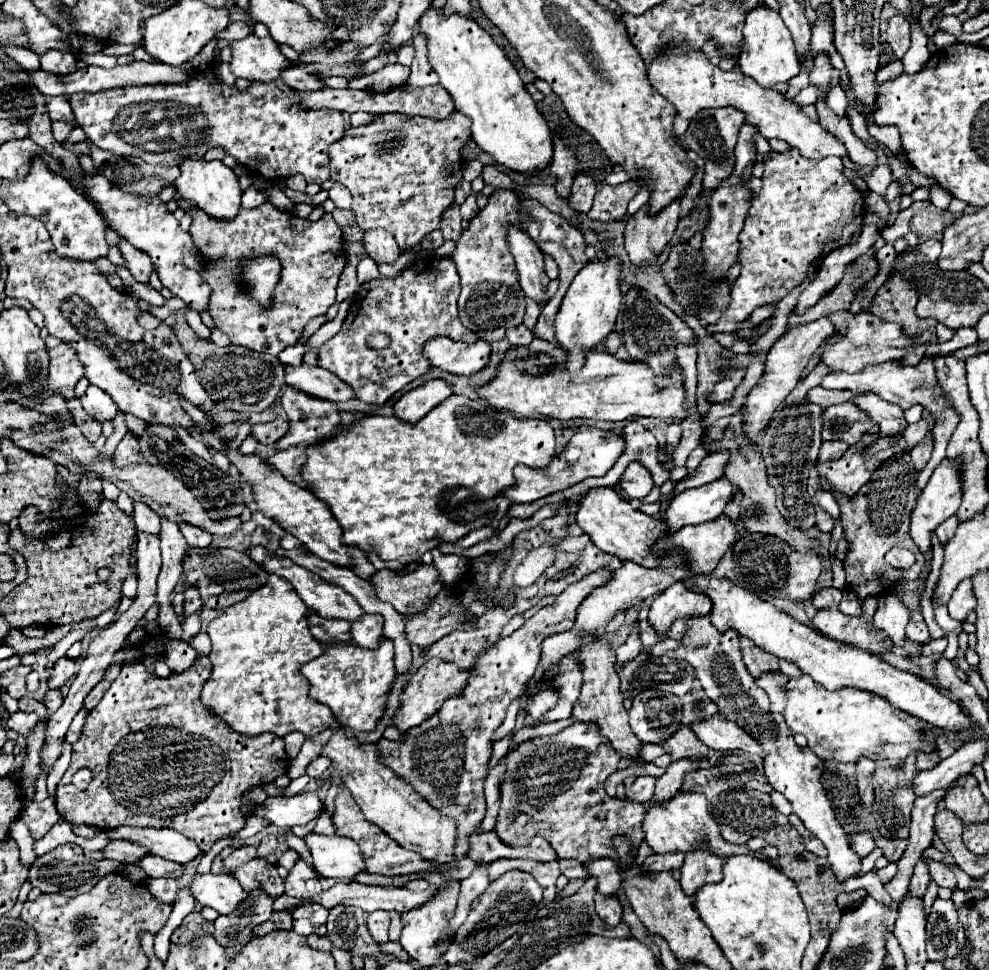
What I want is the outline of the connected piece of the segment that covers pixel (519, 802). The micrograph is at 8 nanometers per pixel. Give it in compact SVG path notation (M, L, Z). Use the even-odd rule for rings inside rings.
M573 723L571 727L563 729L557 735L551 737L537 737L523 741L515 745L511 751L507 751L505 763L505 775L499 781L499 793L501 793L501 809L495 823L495 833L499 839L513 847L529 845L529 841L535 835L541 835L549 831L549 845L557 851L559 859L577 859L581 863L609 857L613 861L619 861L615 847L611 849L611 843L615 837L627 837L631 845L631 861L637 857L637 849L645 837L641 825L643 817L647 813L647 805L629 803L623 799L611 799L605 793L605 781L611 773L617 771L619 755L615 749L611 749L611 743L595 729L595 725L583 725Z

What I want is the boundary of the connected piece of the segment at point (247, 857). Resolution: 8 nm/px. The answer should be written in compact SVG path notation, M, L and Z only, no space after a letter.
M237 847L225 861L223 861L223 873L233 873L239 865L249 863L251 859L257 857L255 847Z

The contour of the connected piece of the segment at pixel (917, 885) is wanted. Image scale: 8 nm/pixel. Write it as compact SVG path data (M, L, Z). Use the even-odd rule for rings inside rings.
M923 861L917 863L915 867L915 873L913 873L913 879L911 879L911 885L909 885L909 897L917 897L917 899L923 899L925 897L925 891L931 883L931 877L929 877L929 869Z

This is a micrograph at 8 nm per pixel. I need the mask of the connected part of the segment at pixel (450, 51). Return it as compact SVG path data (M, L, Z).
M433 7L421 17L419 29L427 35L429 63L439 75L439 85L451 93L457 111L471 117L473 141L481 147L481 151L489 153L495 159L495 163L515 173L533 175L537 171L543 171L553 157L553 137L551 137L547 121L537 109L533 97L525 91L525 85L521 77L517 75L517 69L505 57L503 49L473 19L459 17L459 15L445 17L443 11L435 11Z

